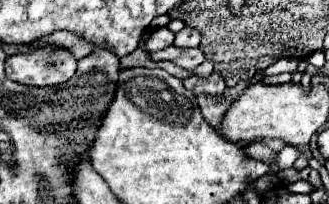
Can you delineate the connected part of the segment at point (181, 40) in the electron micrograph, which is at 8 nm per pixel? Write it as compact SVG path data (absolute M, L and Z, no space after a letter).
M183 27L175 35L177 47L199 47L199 41L201 41L201 33L197 33L197 29L193 29L193 27Z

